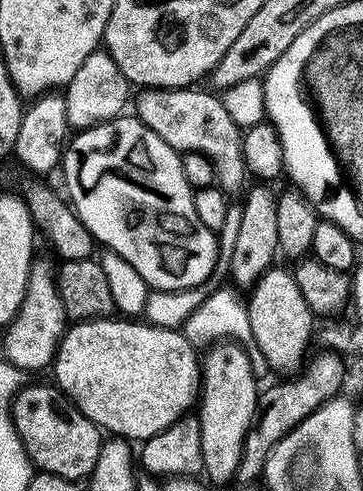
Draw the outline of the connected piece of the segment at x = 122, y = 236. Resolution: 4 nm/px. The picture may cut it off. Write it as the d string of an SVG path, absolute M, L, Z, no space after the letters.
M120 117L111 122L97 124L96 127L91 127L87 130L80 130L70 140L69 146L62 153L61 164L61 174L63 173L63 179L67 182L68 196L66 195L66 198L73 208L75 216L78 217L85 229L93 236L96 244L102 245L106 250L117 253L125 261L129 261L129 265L133 265L133 269L137 269L137 273L141 273L141 277L145 277L148 287L155 291L191 291L194 287L210 284L211 274L214 273L215 266L219 263L220 236L216 232L209 230L202 223L201 217L197 215L195 191L191 188L189 181L185 177L183 155L169 145L165 145L165 141L161 141L161 137L157 137L157 133L153 133L153 129L149 129L144 123L139 122L138 118L127 118Z

